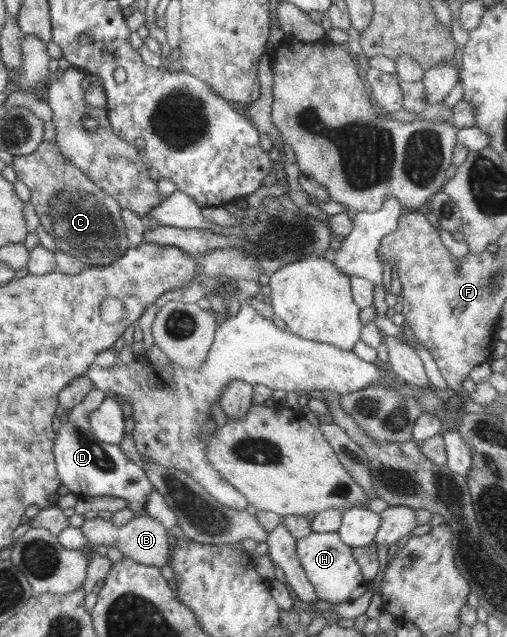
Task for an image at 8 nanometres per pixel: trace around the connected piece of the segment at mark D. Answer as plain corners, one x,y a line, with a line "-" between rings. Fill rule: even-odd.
94,387
81,404
69,410
54,440
54,462
62,486
77,496
115,496
127,501
135,517
147,515
146,503
153,491
145,470
128,460
118,445
104,443
90,429
90,412
100,407
106,394

